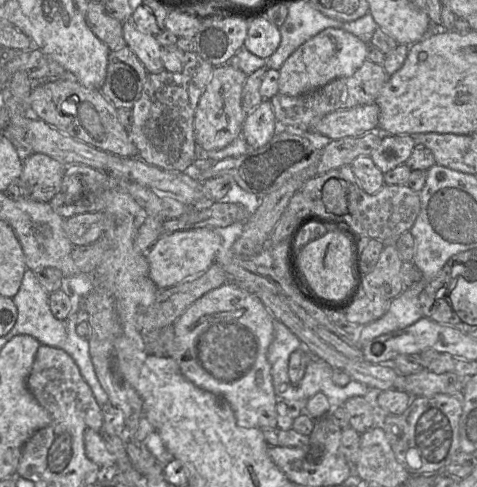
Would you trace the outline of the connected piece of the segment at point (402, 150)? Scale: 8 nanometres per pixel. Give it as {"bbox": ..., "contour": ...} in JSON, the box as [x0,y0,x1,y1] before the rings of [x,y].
{"bbox":[370,134,415,173],"contour":[[[382,134],[382,141],[370,157],[376,167],[383,173],[404,164],[415,147],[410,135]]]}

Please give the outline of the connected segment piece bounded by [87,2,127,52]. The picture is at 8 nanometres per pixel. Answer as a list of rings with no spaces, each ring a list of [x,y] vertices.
[[[88,2],[87,24],[95,36],[111,52],[123,49],[126,42],[123,37],[123,23],[111,17],[101,2]]]

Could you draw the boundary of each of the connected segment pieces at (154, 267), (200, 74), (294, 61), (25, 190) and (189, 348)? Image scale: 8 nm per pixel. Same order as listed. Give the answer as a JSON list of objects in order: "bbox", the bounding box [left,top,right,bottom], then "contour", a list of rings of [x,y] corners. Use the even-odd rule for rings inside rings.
[{"bbox":[146,228,221,289],"contour":[[[197,228],[162,234],[146,252],[149,276],[160,289],[172,287],[182,281],[205,272],[216,259],[221,248],[220,235],[210,228]]]},{"bbox":[128,52,214,172],"contour":[[[185,52],[183,70],[171,73],[163,70],[146,77],[141,96],[132,107],[133,123],[128,132],[129,138],[138,149],[138,157],[149,165],[166,171],[184,172],[196,160],[194,138],[194,115],[200,96],[204,92],[214,67],[196,52]]]},{"bbox":[278,28,367,96],"contour":[[[327,28],[299,46],[280,68],[278,92],[299,96],[329,82],[352,76],[367,59],[367,44],[353,34],[336,28]]]},{"bbox":[18,153,66,202],"contour":[[[32,153],[25,157],[18,179],[22,197],[50,202],[60,190],[66,167],[46,154]]]},{"bbox":[173,280,277,428],"contour":[[[229,280],[193,302],[173,323],[176,361],[181,373],[197,387],[225,399],[233,410],[237,425],[242,428],[277,428],[277,397],[267,359],[267,351],[274,338],[273,322],[274,317],[257,296]],[[239,309],[245,310],[242,316],[227,318],[228,312]]]}]

